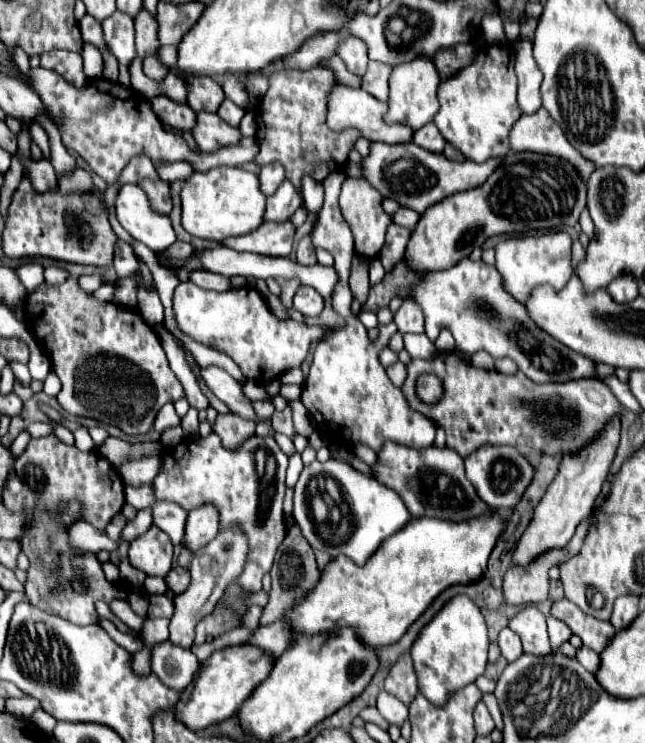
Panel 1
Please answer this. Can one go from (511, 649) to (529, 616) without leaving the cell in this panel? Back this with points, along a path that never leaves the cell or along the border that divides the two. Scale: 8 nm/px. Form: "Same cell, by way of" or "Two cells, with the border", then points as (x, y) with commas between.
Two cells, with the border (508, 626), (510, 627), (510, 629), (512, 629), (512, 631), (515, 631), (515, 634), (517, 634), (517, 636), (520, 636), (523, 652)

